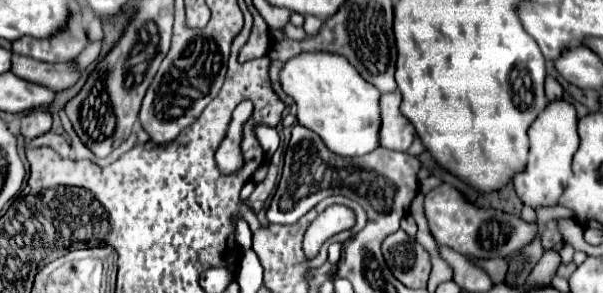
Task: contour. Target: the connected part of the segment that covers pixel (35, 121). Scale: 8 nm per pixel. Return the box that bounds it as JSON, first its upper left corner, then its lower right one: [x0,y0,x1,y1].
[21,111,51,139]

